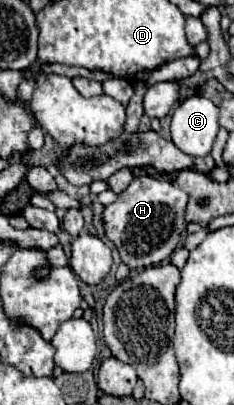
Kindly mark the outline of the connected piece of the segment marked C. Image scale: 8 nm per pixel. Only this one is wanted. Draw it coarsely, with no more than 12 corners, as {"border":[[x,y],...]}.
{"border":[[202,95],[174,111],[170,133],[182,153],[208,155],[218,107]]}

